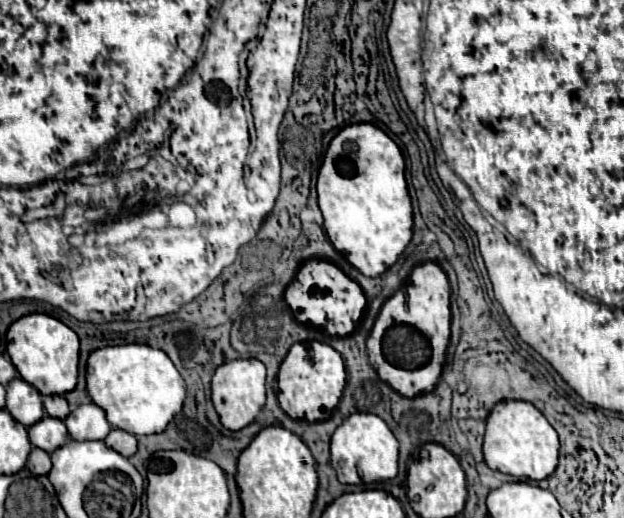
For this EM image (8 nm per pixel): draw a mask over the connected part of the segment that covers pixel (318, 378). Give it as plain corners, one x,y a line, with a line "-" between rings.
312,341
310,347
306,347
304,343
296,343
292,345
290,353
280,365
278,401
280,407
292,419
326,421
342,397
344,385
346,385
346,367
342,355
336,349
318,341

